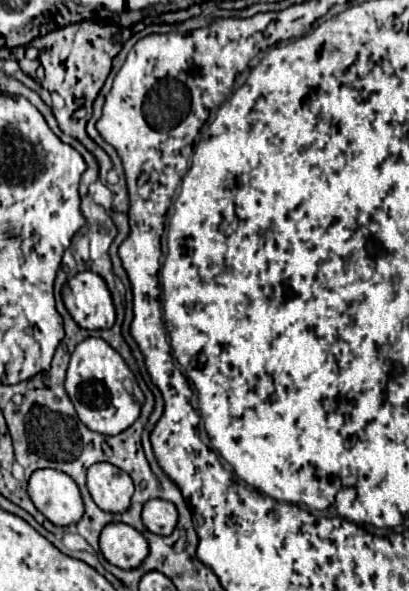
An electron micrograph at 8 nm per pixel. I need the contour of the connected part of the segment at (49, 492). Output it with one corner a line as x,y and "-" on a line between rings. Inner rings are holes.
53,468
35,470
27,482
35,508
55,526
69,526
81,520
83,500
79,486
65,472

